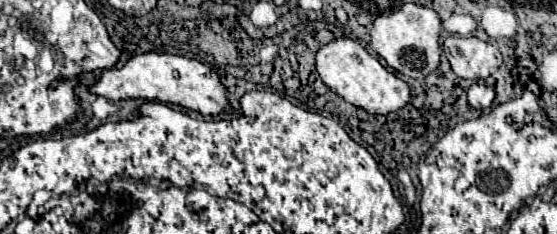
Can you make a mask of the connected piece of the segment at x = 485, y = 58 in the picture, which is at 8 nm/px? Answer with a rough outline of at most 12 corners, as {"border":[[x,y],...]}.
{"border":[[450,35],[444,53],[468,81],[502,65],[500,51],[478,37]]}

